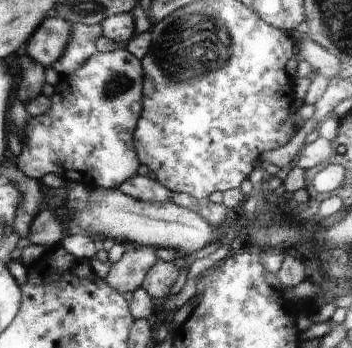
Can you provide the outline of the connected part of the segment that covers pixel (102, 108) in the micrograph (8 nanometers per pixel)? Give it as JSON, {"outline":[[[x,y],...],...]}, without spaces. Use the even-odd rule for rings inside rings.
{"outline":[[[125,48],[111,52],[96,52],[73,76],[60,76],[48,113],[29,116],[21,131],[23,150],[17,157],[17,167],[32,179],[54,174],[65,182],[89,185],[93,188],[118,189],[124,182],[137,176],[137,155],[133,135],[142,113],[142,61]]]}

